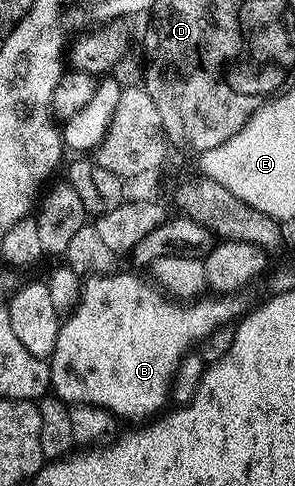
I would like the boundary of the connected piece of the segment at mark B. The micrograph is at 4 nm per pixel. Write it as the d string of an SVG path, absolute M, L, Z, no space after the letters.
M115 271L85 278L83 285L86 286L82 289L82 298L79 299L74 314L59 324L56 347L48 358L50 383L53 396L71 406L95 405L108 410L118 419L150 419L167 408L170 384L182 358L207 334L221 325L229 325L235 319L241 318L244 313L241 301L243 298L238 295L210 295L189 303L177 303L164 296L157 288L152 289L136 274L122 272Z

